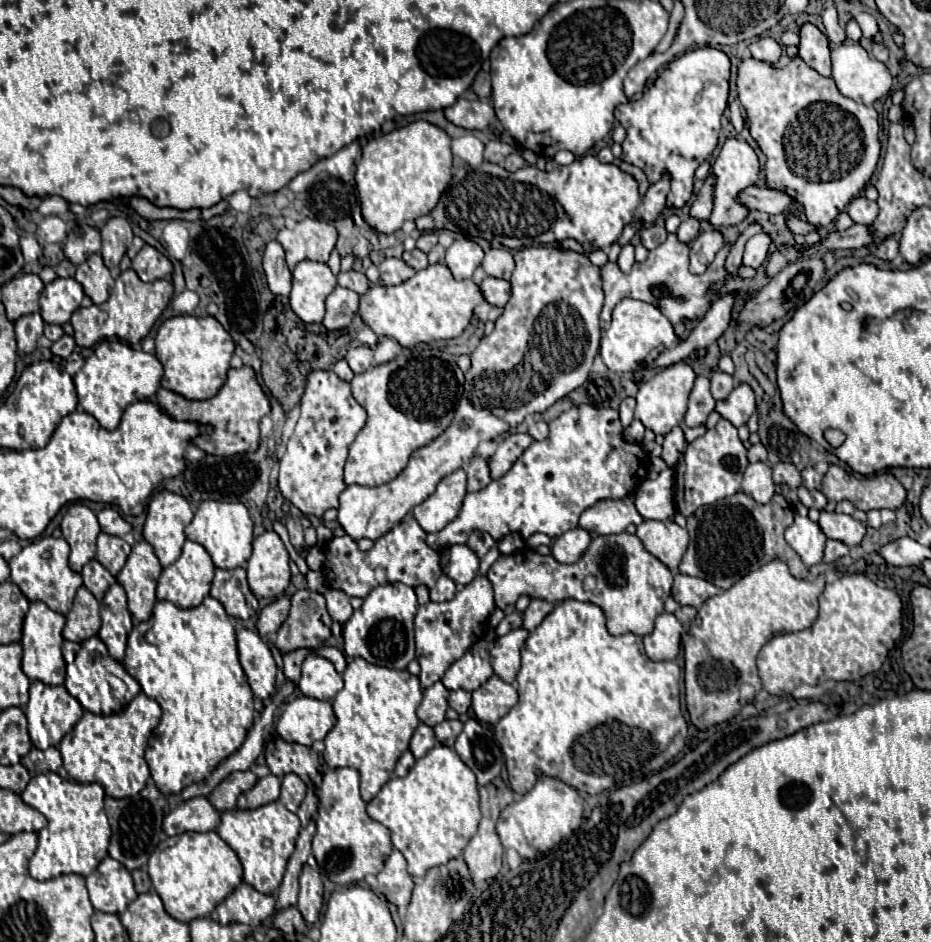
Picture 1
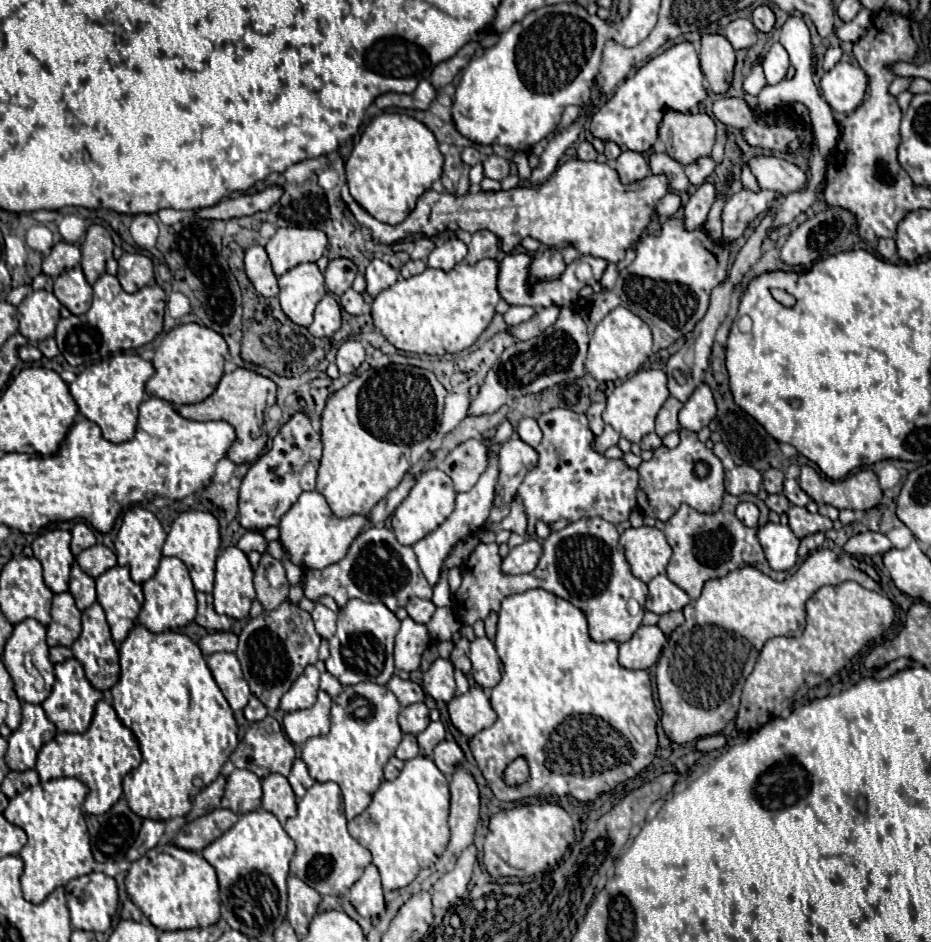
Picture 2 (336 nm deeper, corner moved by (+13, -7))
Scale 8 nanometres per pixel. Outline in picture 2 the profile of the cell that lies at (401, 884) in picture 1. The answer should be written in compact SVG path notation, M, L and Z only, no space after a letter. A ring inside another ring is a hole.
M370 864L362 878L350 888L350 904L364 918L374 918L384 912L384 892L374 864Z

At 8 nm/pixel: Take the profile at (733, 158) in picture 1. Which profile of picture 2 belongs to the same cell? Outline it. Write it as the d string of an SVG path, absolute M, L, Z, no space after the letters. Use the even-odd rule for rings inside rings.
M666 110L662 116L662 122L658 126L658 140L666 146L666 152L670 158L678 160L680 164L692 164L692 160L698 160L700 156L710 156L712 146L716 138L716 124L708 114L700 112L678 112L678 110Z

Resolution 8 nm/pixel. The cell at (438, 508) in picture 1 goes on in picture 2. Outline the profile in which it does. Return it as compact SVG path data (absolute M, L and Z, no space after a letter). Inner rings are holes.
M436 468L422 472L416 478L416 484L408 492L408 496L402 500L402 504L392 514L392 530L398 538L398 542L404 546L412 546L418 540L422 540L426 534L436 530L454 510L454 498L456 498L456 490L454 490L454 484L448 474L444 474L442 470L436 470Z

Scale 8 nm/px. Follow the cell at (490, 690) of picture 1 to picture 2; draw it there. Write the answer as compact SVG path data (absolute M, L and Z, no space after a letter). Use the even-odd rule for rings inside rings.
M474 686L466 694L452 698L448 702L448 712L450 712L452 724L466 738L472 738L480 730L496 722L496 714L492 712L490 700L480 686Z

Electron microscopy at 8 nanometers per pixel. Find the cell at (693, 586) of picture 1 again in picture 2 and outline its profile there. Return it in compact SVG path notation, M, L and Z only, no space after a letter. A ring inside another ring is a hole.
M658 574L648 582L648 600L646 600L646 610L654 614L666 614L672 610L682 610L690 598L688 594L678 588L674 582L666 578L666 574Z

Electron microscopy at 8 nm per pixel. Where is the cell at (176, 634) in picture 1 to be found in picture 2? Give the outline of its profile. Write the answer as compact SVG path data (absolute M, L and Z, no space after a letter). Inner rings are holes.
M136 624L128 638L120 646L120 680L110 690L112 706L120 722L132 730L140 744L142 762L140 766L126 774L122 780L124 798L130 810L140 818L150 820L172 820L176 816L186 816L192 808L192 790L194 778L200 778L206 784L218 778L224 762L230 758L238 744L238 726L234 714L216 686L206 660L200 648L184 634L162 632L154 634L142 624Z

